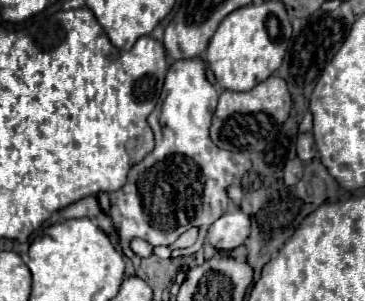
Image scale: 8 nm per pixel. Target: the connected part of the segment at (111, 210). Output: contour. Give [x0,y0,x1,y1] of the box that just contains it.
[99,58,251,258]

